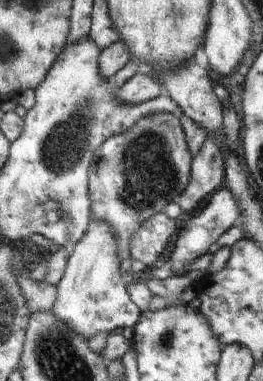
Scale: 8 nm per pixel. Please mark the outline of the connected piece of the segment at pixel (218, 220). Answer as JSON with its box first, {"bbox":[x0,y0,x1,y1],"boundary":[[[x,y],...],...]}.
{"bbox":[165,187,240,277],"boundary":[[[223,187],[215,191],[215,194],[209,198],[206,207],[198,210],[189,220],[185,220],[185,224],[179,230],[178,237],[172,242],[175,247],[172,248],[170,258],[165,264],[170,266],[175,276],[182,277],[190,270],[190,264],[194,260],[207,253],[213,242],[216,242],[226,230],[229,230],[229,227],[237,224],[239,217],[240,212],[237,201],[233,194],[229,192],[229,189]]]}

